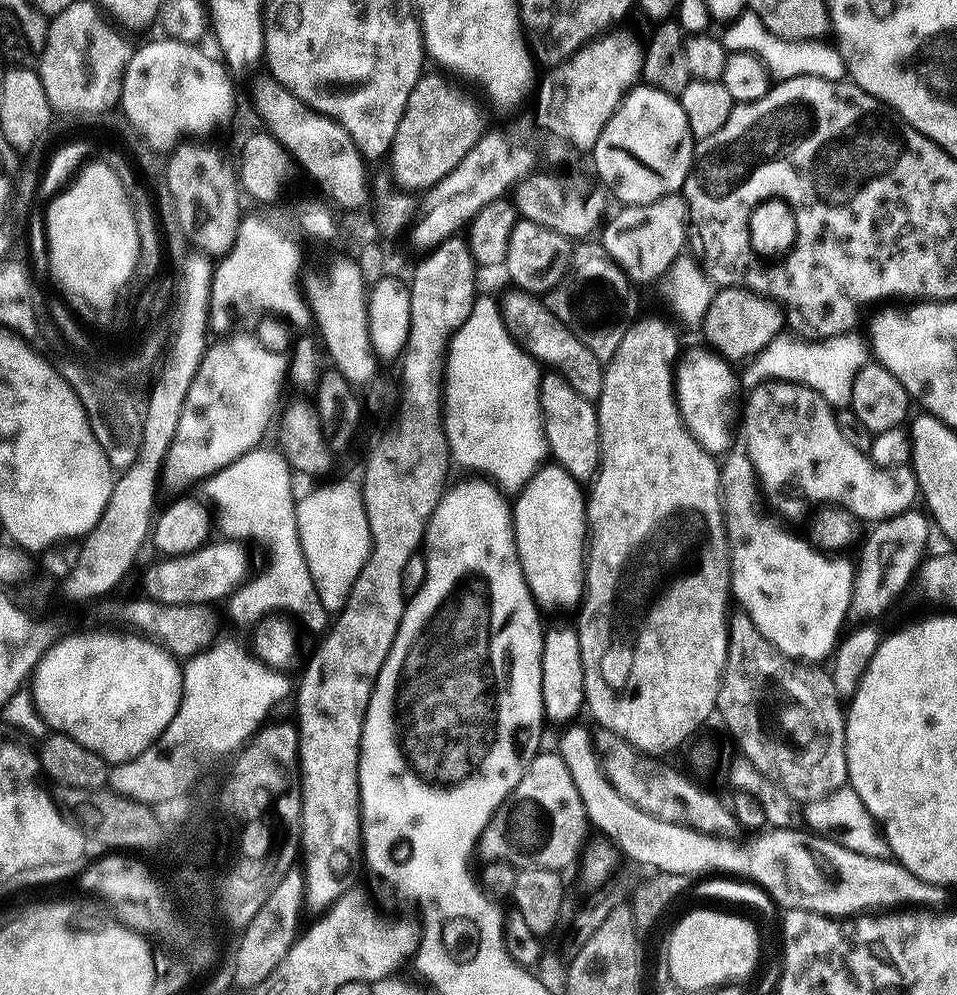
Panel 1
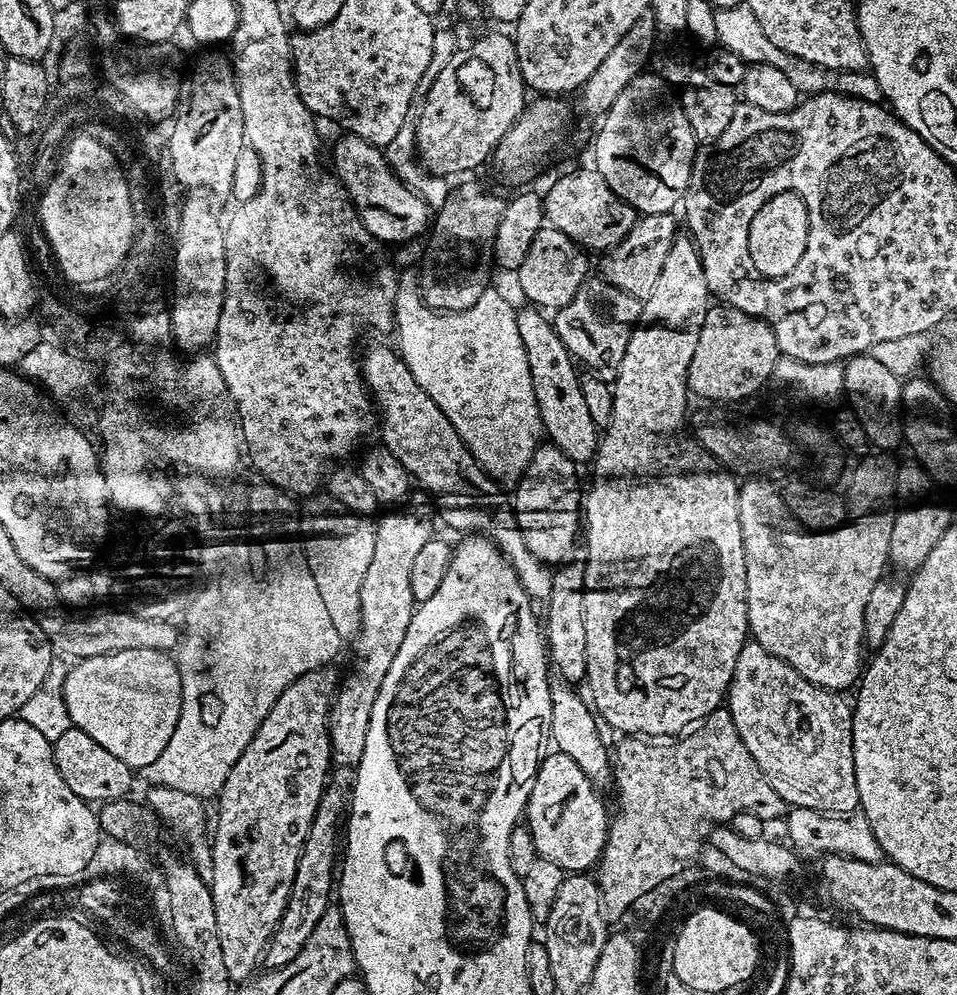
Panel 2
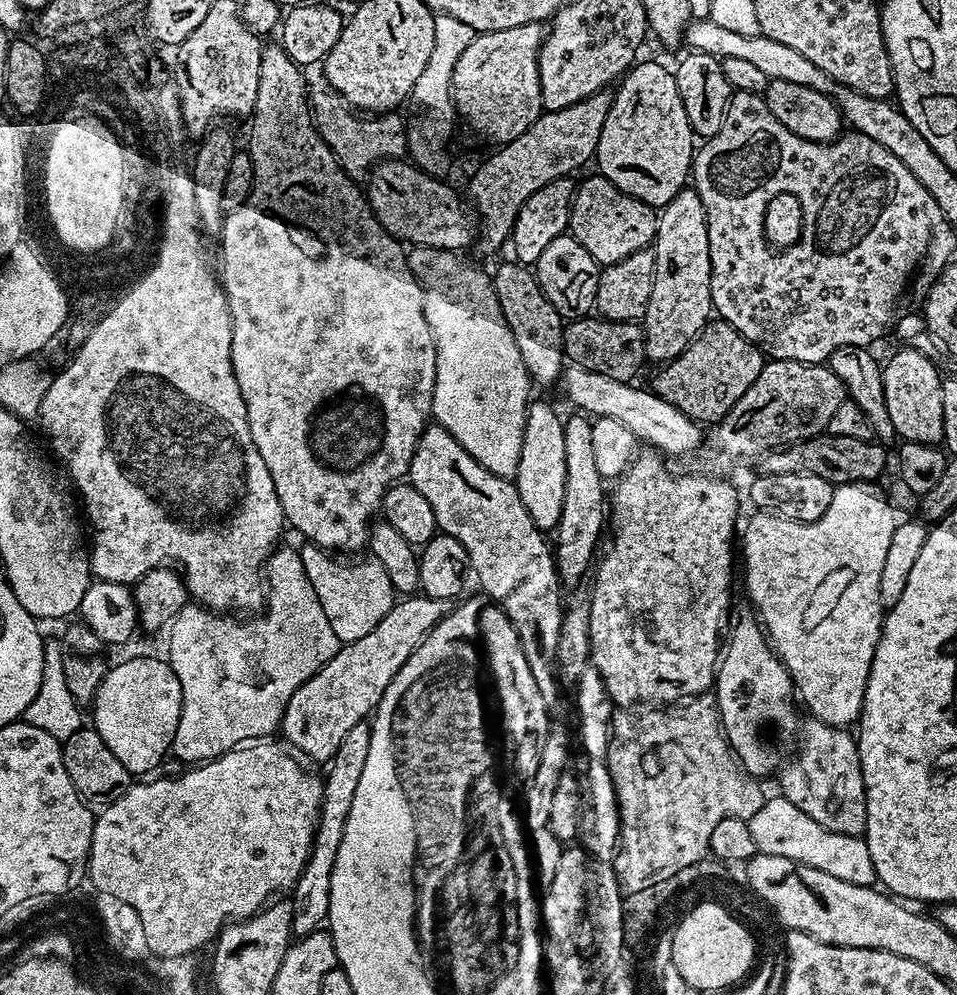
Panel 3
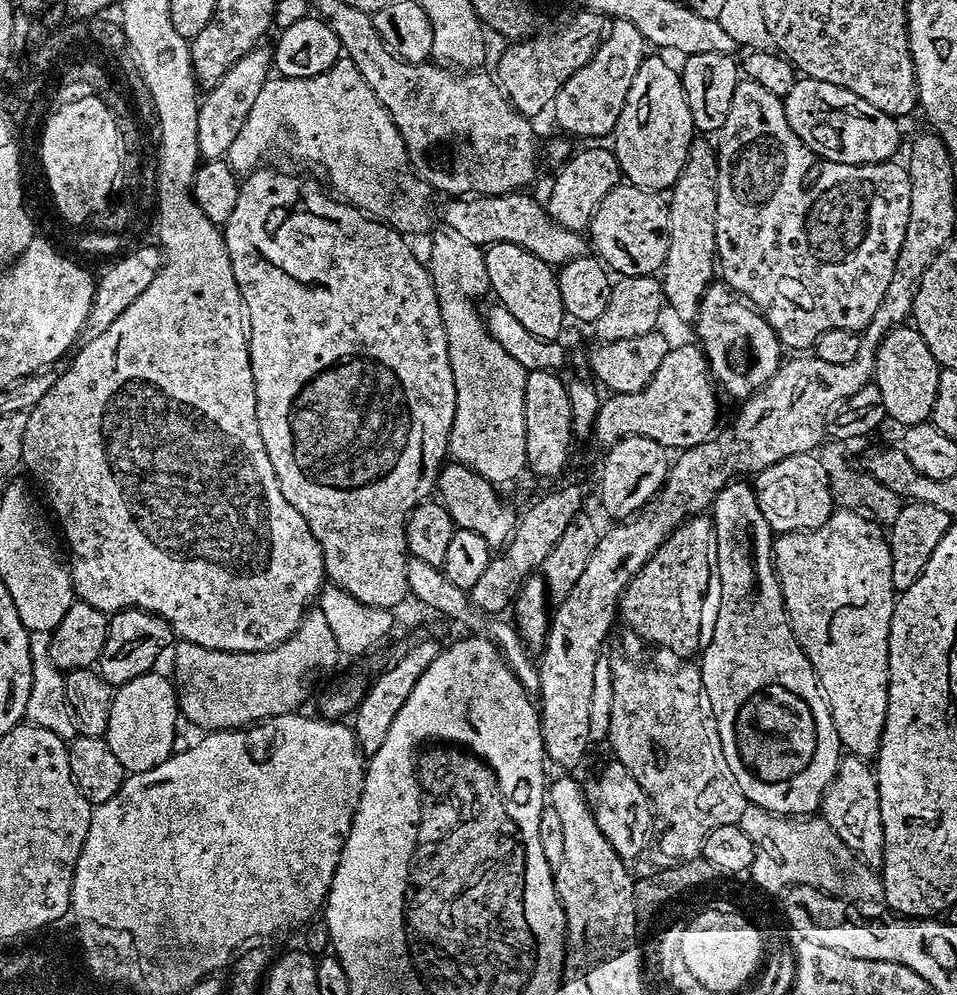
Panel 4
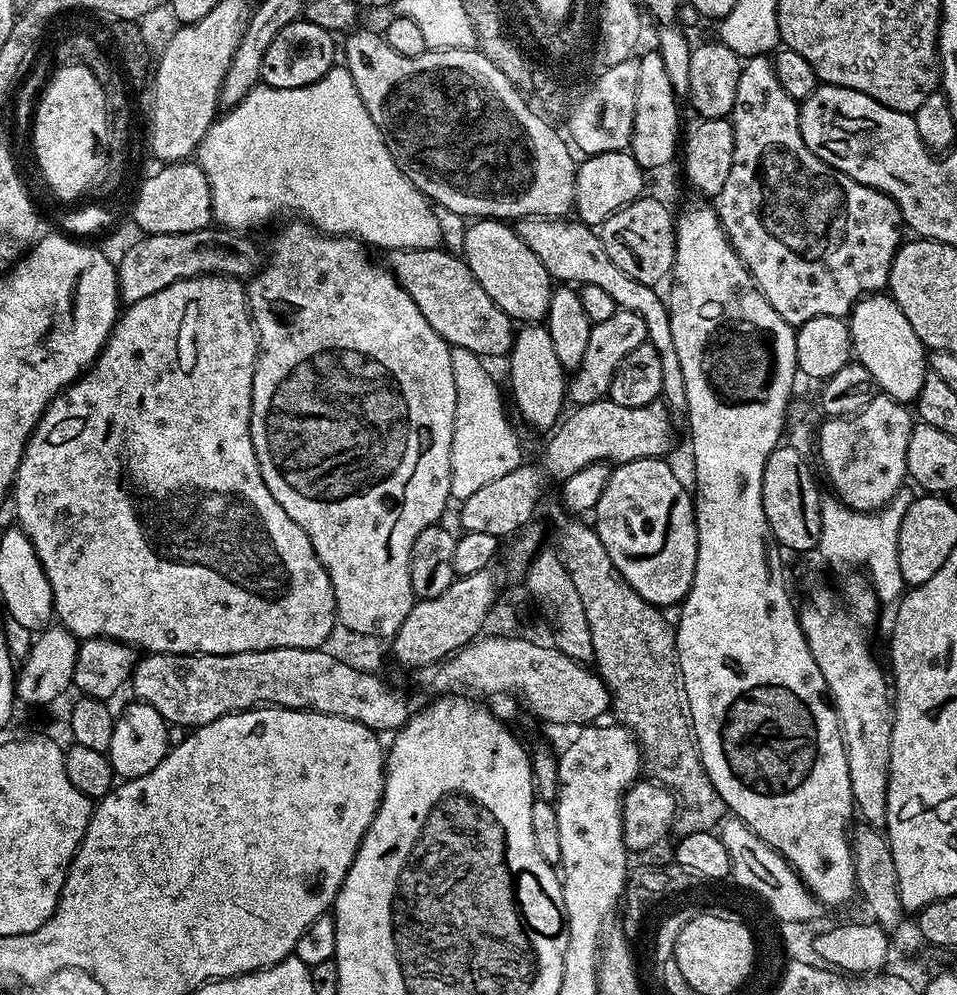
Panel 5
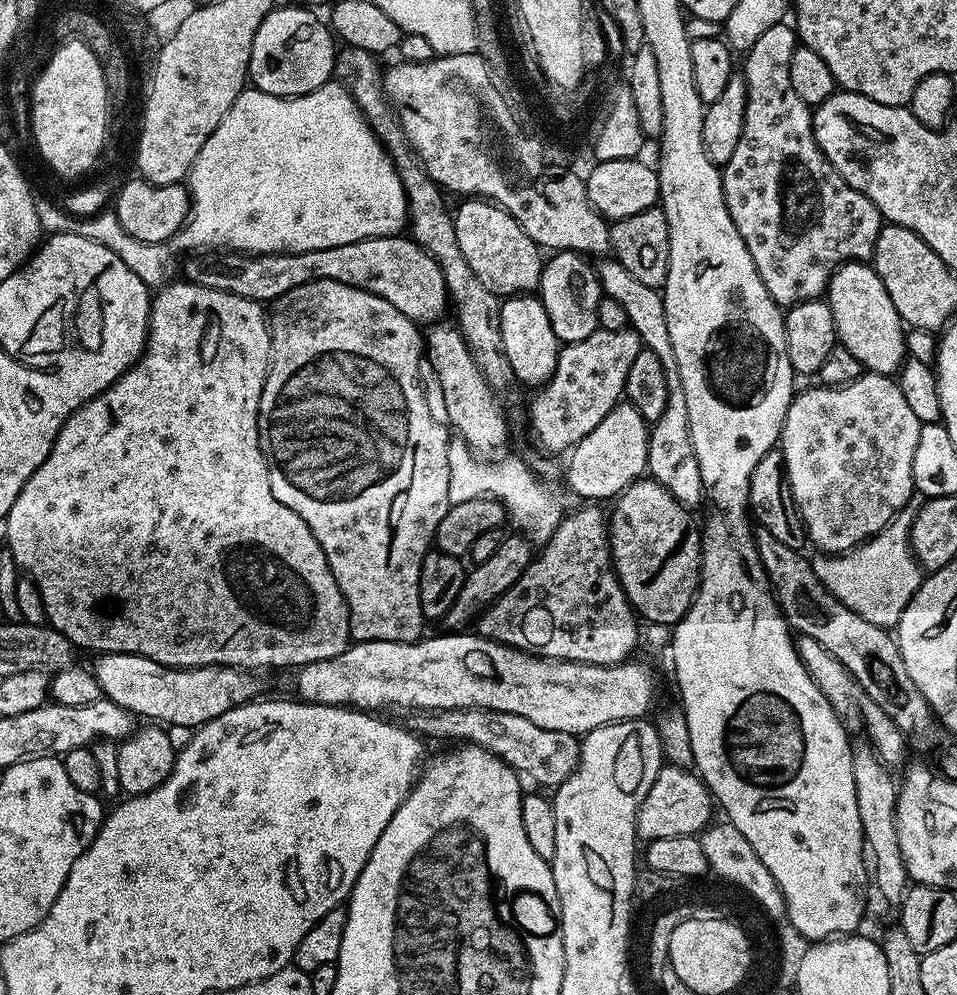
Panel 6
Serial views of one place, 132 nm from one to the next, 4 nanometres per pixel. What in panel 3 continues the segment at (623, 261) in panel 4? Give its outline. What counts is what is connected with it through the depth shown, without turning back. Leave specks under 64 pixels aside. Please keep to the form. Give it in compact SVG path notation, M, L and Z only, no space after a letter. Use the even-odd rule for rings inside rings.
M593 174L576 184L576 193L572 196L572 209L568 219L568 232L596 259L597 264L607 266L614 262L622 262L622 258L649 247L656 238L657 219L658 212L653 205L620 192L618 186L611 184L604 176Z

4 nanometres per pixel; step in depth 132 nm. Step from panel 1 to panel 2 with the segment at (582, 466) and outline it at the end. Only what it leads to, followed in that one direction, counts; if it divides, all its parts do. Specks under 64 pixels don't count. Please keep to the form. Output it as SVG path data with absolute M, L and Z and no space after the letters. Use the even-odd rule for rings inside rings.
M524 306L524 309L521 307L516 313L518 334L522 338L522 346L526 350L530 366L534 398L540 407L540 422L550 443L562 450L562 454L566 454L573 465L587 465L595 457L601 433L594 418L590 418L586 394L582 394L582 376L581 373L576 373L578 364L566 350L562 338L558 338L555 323L544 316L547 315L535 306Z

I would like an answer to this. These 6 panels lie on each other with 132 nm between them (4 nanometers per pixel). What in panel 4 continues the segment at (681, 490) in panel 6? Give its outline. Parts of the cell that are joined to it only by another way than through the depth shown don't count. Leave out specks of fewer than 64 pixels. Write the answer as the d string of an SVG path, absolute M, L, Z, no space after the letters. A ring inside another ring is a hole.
M527 191L508 192L505 196L472 196L471 198L452 198L444 208L443 227L449 232L466 238L466 242L474 242L481 246L510 242L514 246L522 246L522 250L530 250L542 262L559 266L568 260L585 255L590 244L581 233L566 230L558 226L550 217L548 209Z

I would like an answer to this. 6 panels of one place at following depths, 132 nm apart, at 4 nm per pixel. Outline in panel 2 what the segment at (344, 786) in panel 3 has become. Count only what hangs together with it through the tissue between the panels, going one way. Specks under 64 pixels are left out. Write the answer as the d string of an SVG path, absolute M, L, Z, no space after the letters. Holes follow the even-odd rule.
M325 787L322 798L318 802L318 810L314 814L314 822L310 822L310 834L306 834L306 842L298 858L298 870L294 870L294 886L290 890L280 921L276 923L272 937L264 947L262 964L265 969L281 968L294 962L294 958L298 958L302 946L306 946L306 938L314 934L314 926L318 918L322 918L322 914L330 906L331 900L328 899L331 896L333 899L334 873L338 868L336 846L339 840L340 843L342 840L342 817L346 812L346 792L345 789L343 792L340 788L332 787Z

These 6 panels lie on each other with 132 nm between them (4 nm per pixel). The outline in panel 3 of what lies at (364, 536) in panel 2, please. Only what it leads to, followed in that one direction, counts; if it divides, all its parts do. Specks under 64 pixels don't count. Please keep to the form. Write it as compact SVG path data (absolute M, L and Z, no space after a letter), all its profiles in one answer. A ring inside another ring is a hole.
M311 542L301 545L298 551L302 558L302 570L306 570L306 578L310 578L310 586L314 586L314 594L318 594L318 602L322 602L326 618L330 618L330 627L337 641L346 645L370 634L396 601L395 588L382 564L371 556L356 564L343 564L340 561L343 559L337 558L327 548L320 548Z

